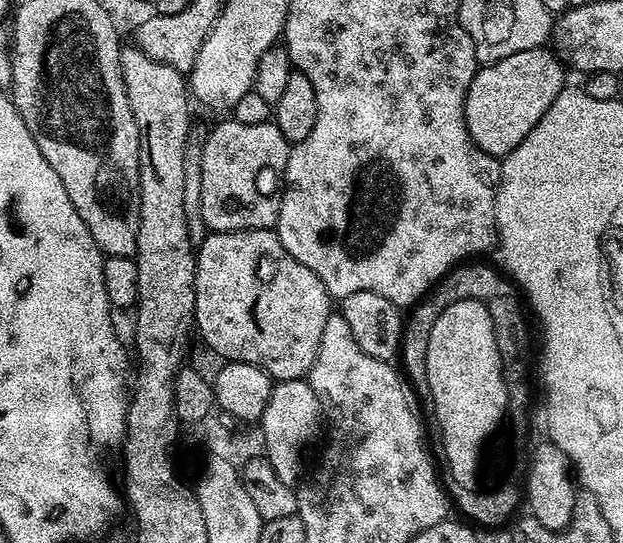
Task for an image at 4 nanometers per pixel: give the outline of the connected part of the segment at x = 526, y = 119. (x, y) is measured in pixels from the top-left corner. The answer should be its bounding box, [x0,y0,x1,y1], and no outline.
[464,46,565,160]

